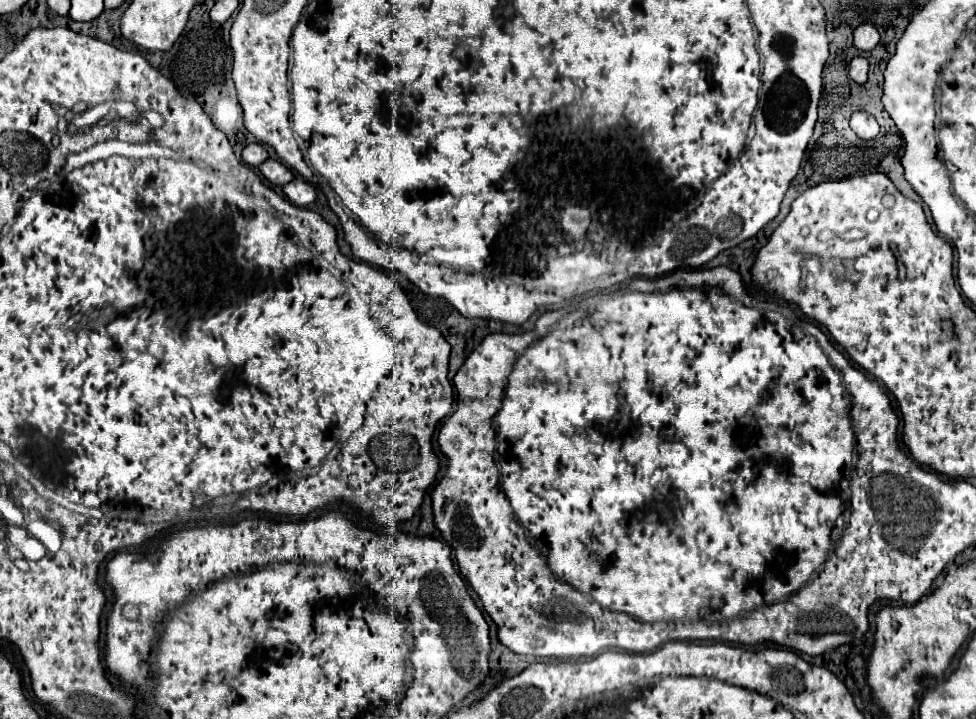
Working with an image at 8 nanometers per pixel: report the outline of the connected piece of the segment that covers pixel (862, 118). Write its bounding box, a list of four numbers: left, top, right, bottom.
[850,110,878,140]

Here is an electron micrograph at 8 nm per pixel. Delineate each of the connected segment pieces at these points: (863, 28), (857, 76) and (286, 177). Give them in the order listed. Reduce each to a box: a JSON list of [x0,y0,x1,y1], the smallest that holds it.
[[854,24,880,52],[848,56,868,84],[258,160,294,186]]

